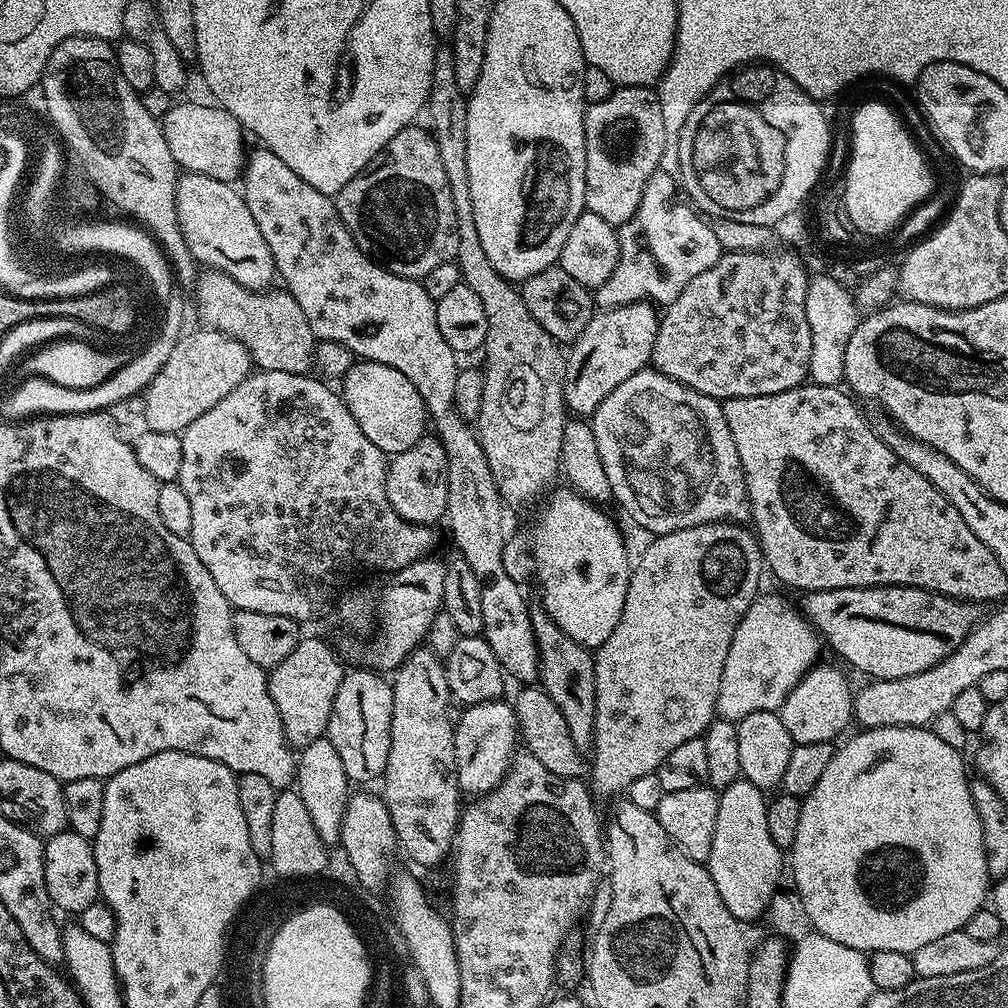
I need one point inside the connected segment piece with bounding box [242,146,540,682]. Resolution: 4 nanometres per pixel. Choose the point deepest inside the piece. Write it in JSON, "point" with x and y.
{"point":[348,298]}

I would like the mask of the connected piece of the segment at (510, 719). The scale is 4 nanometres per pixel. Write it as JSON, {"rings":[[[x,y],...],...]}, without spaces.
{"rings":[[[503,699],[491,700],[490,702],[476,703],[465,707],[463,714],[457,717],[453,732],[454,754],[456,755],[456,777],[460,783],[461,793],[469,797],[479,798],[485,796],[487,792],[493,792],[504,780],[508,769],[512,767],[512,761],[517,755],[518,741],[520,738],[518,722],[516,720],[513,705]]]}

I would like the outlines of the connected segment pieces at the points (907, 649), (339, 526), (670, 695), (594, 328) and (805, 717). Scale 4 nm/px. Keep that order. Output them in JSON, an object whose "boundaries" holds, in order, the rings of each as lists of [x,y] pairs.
{"boundaries":[[[[890,585],[889,588],[839,588],[838,590],[818,590],[803,597],[804,617],[816,629],[821,641],[828,644],[845,660],[849,669],[857,668],[872,680],[897,680],[910,678],[910,674],[922,674],[930,666],[938,666],[971,634],[982,619],[981,605],[971,600],[956,600],[953,596],[943,596],[937,592],[927,592],[925,588],[903,588]]],[[[282,370],[253,371],[222,402],[210,406],[206,414],[194,418],[190,426],[179,433],[182,442],[182,470],[179,483],[190,502],[191,521],[190,539],[194,554],[202,558],[202,566],[210,570],[210,578],[218,585],[218,590],[226,594],[229,604],[236,610],[250,610],[262,614],[282,614],[297,622],[305,622],[316,616],[324,608],[324,603],[332,596],[332,591],[339,586],[340,580],[356,572],[356,564],[366,571],[388,571],[395,574],[400,569],[418,562],[429,555],[436,544],[435,527],[427,524],[412,524],[390,506],[386,498],[386,454],[362,434],[362,426],[354,422],[354,414],[344,405],[344,397],[335,387],[329,386],[323,379],[312,374],[286,374]]],[[[719,520],[718,522],[710,522],[702,526],[690,526],[686,530],[674,530],[670,534],[662,534],[655,538],[649,539],[648,549],[640,556],[640,561],[635,561],[634,567],[631,569],[628,577],[628,589],[626,590],[626,602],[622,606],[622,614],[618,626],[614,626],[614,631],[610,633],[610,638],[606,638],[606,642],[602,642],[602,646],[595,649],[594,655],[596,658],[596,665],[594,666],[594,678],[596,679],[596,742],[592,756],[592,780],[590,784],[597,793],[601,792],[604,796],[616,796],[627,793],[628,787],[635,779],[642,778],[643,775],[650,775],[655,773],[657,768],[662,766],[662,762],[667,756],[675,750],[677,746],[682,746],[682,742],[690,742],[691,740],[699,740],[703,737],[708,727],[712,724],[714,717],[717,715],[716,703],[718,702],[718,690],[722,682],[722,670],[726,662],[726,654],[730,654],[730,642],[734,642],[734,630],[738,630],[738,622],[742,622],[742,618],[746,614],[746,610],[750,610],[753,600],[756,599],[760,588],[760,575],[765,575],[766,565],[764,557],[760,555],[760,541],[756,539],[755,535],[745,525],[740,522],[729,522],[727,520]]],[[[648,302],[597,311],[586,330],[582,330],[582,334],[571,345],[572,353],[569,351],[564,361],[564,403],[567,411],[580,418],[592,417],[594,410],[598,410],[602,398],[606,398],[606,394],[610,394],[614,386],[622,386],[622,382],[626,382],[630,374],[649,367],[654,350],[654,338],[658,338],[659,329],[660,316],[657,309]]],[[[817,663],[790,690],[786,702],[778,710],[782,726],[790,733],[793,745],[804,743],[833,743],[835,736],[854,720],[854,688],[848,685],[843,667]]]]}

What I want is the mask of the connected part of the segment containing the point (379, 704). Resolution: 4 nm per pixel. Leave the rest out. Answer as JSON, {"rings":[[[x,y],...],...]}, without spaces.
{"rings":[[[359,666],[345,671],[342,686],[338,686],[338,694],[334,694],[334,706],[330,710],[330,722],[326,738],[338,750],[338,758],[342,758],[342,770],[346,770],[349,781],[376,780],[383,777],[386,770],[386,758],[390,758],[390,718],[392,717],[392,685],[381,673]]]}

